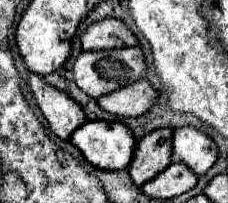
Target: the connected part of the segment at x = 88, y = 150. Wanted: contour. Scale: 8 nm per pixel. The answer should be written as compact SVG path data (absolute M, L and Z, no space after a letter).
M86 121L72 137L72 145L98 169L126 169L132 161L136 139L120 121Z

